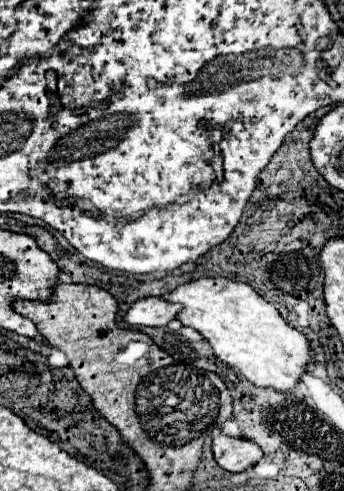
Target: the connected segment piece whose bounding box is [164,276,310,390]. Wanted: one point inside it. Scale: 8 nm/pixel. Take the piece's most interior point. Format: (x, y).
(245, 332)

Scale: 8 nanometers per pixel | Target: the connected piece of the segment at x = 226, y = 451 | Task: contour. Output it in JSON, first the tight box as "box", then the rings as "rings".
{"box":[212,434,262,472],"rings":[[[222,434],[212,438],[212,452],[218,466],[228,472],[244,472],[262,458],[262,450],[258,444],[246,438],[234,438]]]}

